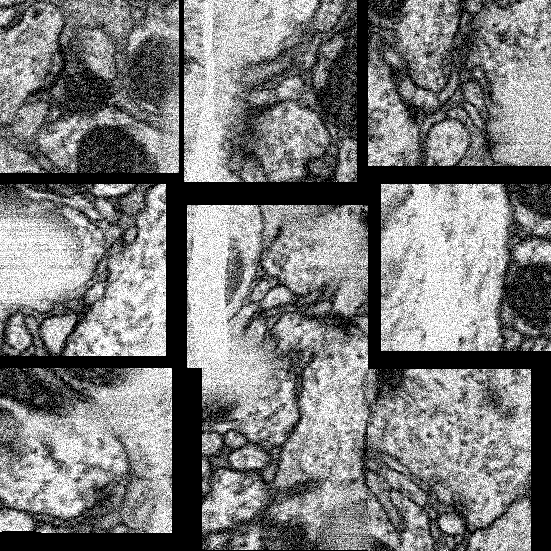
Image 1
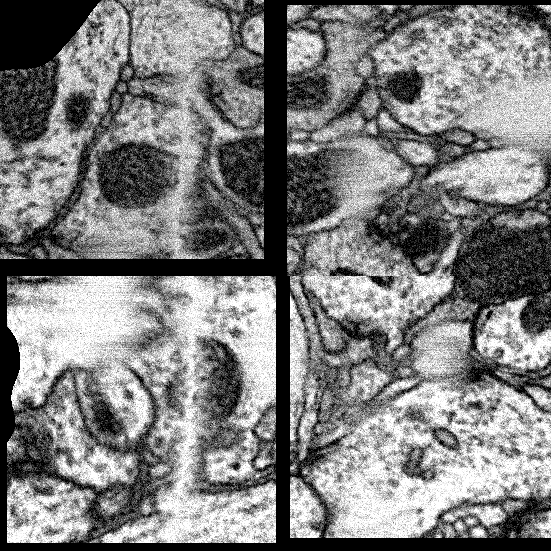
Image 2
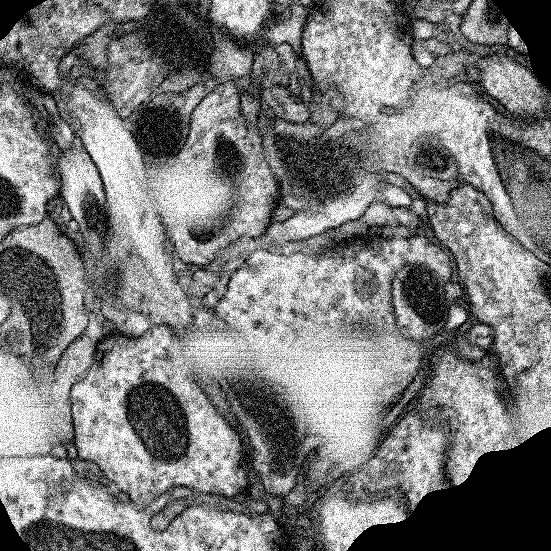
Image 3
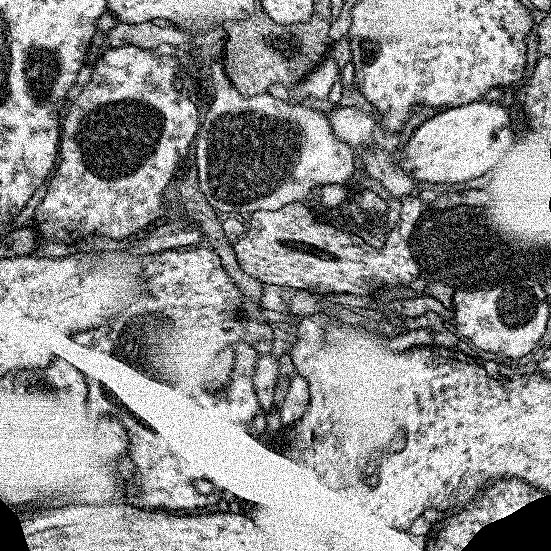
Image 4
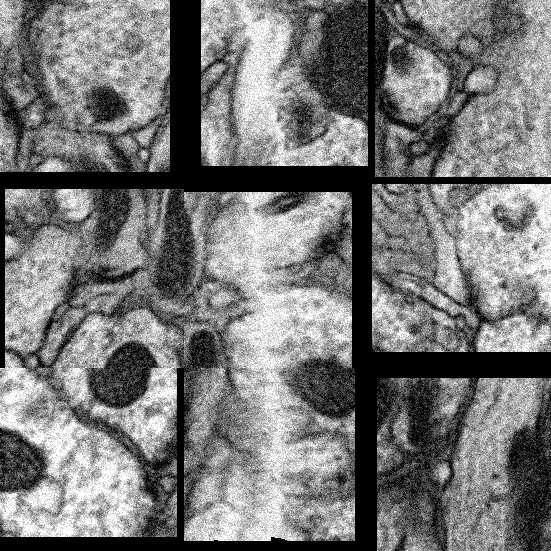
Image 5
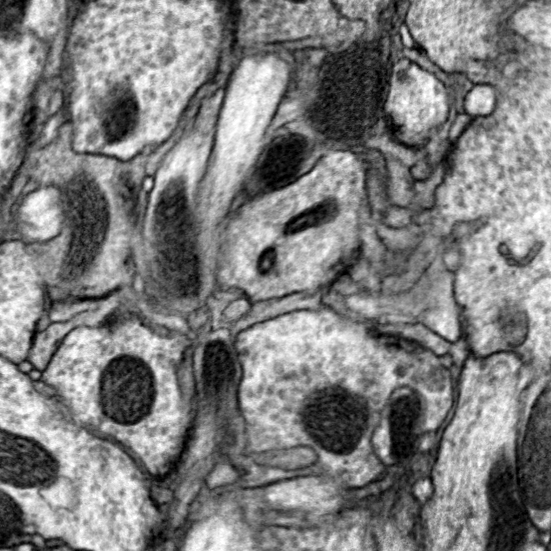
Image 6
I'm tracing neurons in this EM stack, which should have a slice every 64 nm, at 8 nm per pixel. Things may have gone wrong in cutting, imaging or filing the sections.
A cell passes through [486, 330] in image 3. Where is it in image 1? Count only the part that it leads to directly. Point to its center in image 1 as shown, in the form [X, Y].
[248, 457]

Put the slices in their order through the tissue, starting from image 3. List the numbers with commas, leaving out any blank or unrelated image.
3, 6, 5, 2, 4, 1

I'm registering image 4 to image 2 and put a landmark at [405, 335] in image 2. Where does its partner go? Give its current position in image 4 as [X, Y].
[380, 302]

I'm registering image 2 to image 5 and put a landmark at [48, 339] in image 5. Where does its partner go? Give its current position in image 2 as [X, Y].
[147, 80]

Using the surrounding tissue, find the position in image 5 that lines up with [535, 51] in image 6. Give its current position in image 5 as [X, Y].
[543, 31]

